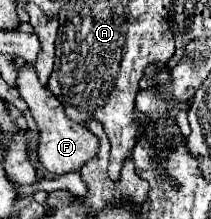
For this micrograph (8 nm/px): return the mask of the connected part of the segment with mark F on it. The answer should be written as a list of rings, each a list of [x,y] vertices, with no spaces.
[[[24,66],[18,74],[16,88],[20,90],[20,96],[28,104],[36,128],[38,128],[38,160],[40,164],[52,172],[52,174],[68,174],[68,172],[78,172],[88,160],[92,160],[98,152],[98,138],[84,126],[74,124],[72,120],[66,118],[64,106],[56,100],[56,96],[38,82],[34,66]]]

